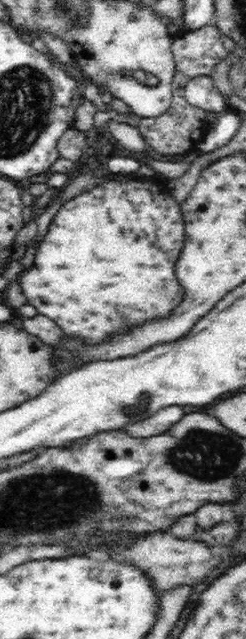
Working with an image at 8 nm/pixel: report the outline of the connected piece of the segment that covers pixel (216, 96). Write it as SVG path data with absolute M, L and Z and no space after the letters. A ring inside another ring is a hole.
M197 76L184 86L187 102L206 111L223 114L230 110L224 94L214 85L211 76Z

